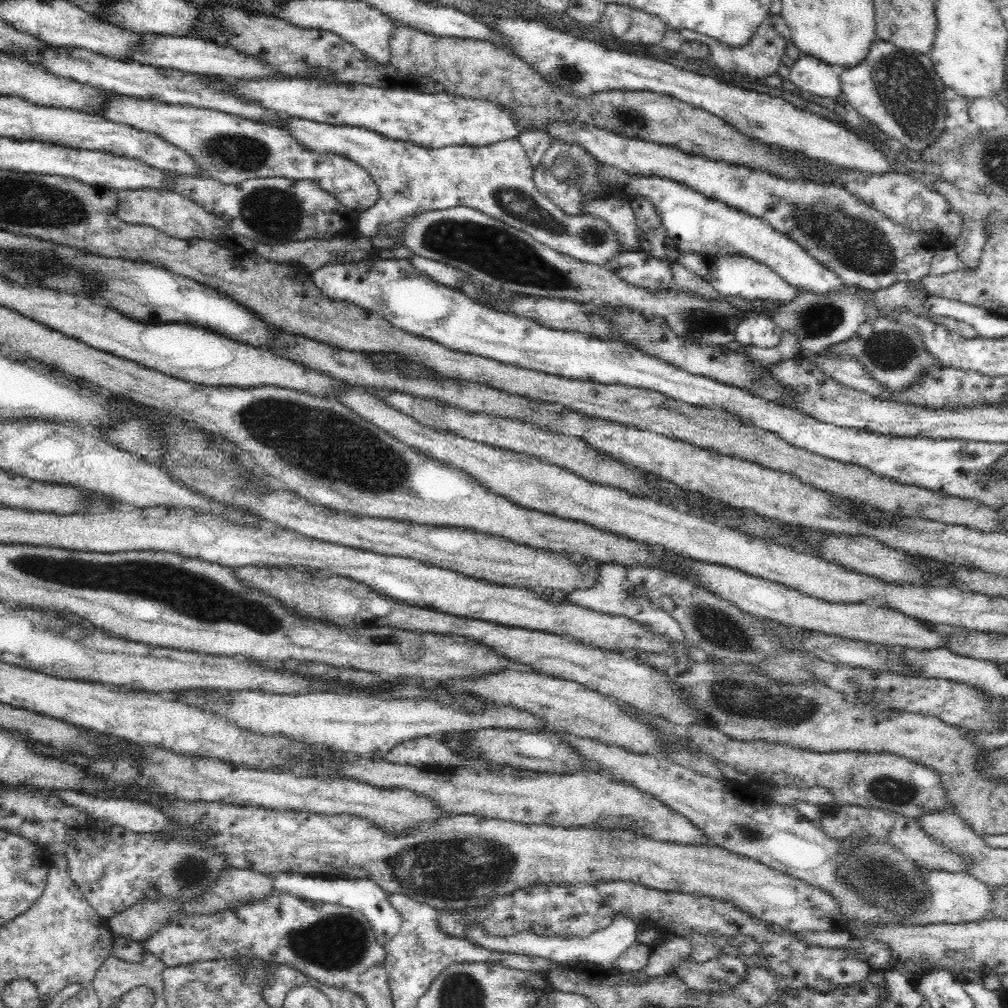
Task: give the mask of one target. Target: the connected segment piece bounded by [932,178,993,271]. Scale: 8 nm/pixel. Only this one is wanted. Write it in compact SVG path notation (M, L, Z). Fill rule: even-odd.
M942 178L934 181L932 188L944 195L963 218L962 236L956 239L960 268L973 271L982 258L985 245L984 216L992 211L992 202L986 194L972 194L964 186L954 186Z

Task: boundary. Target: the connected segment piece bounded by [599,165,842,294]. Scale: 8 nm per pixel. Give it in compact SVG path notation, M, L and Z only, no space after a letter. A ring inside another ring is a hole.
M608 165L599 168L599 178L611 181L616 188L625 188L625 192L632 192L634 196L650 200L659 214L668 237L674 239L681 253L707 252L718 256L724 256L728 252L741 254L769 266L784 282L793 287L816 294L842 288L842 282L834 271L820 264L788 236L777 232L762 219L750 216L720 200L708 198L685 184L657 176L630 176Z

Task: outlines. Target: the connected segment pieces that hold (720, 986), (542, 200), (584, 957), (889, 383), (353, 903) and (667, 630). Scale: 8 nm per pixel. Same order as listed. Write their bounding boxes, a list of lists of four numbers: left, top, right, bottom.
[[673,954,747,993],[252,117,624,266],[468,915,638,967],[821,316,943,395],[270,872,401,945],[567,564,687,642]]

